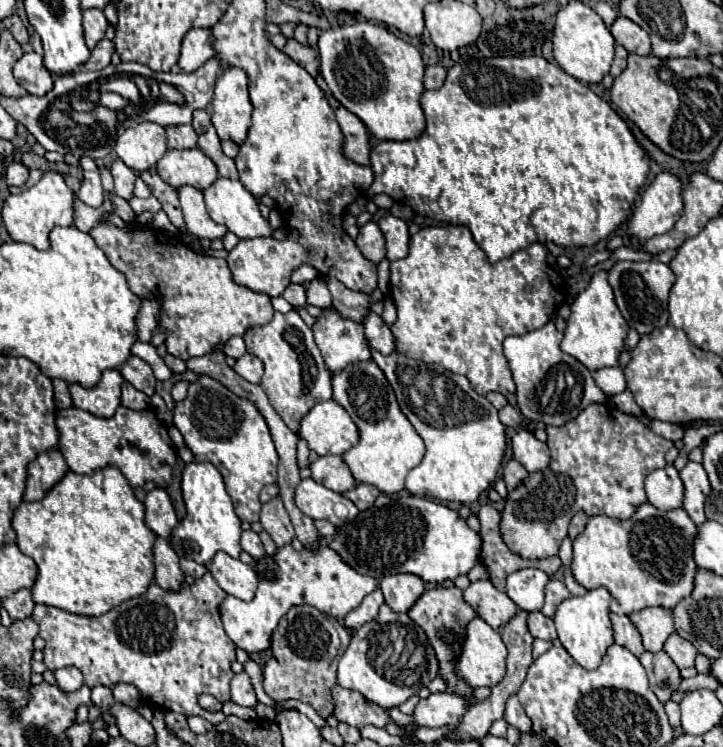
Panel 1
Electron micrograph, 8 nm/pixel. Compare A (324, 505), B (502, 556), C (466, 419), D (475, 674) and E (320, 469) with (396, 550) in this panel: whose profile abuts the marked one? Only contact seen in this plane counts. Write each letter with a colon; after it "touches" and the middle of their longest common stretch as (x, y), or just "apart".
A: touches (349, 521)
B: touches (480, 545)
C: touches (425, 497)
D: apart
E: apart

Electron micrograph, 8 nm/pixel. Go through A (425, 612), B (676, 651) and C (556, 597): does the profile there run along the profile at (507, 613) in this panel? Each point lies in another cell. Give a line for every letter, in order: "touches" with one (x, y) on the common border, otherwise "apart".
A: touches (469, 603)
B: apart
C: apart

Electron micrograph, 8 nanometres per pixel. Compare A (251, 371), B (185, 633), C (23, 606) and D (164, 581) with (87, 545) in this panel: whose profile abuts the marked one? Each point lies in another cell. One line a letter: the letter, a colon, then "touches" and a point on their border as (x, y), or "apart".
A: apart
B: touches (94, 615)
C: touches (32, 597)
D: touches (153, 559)

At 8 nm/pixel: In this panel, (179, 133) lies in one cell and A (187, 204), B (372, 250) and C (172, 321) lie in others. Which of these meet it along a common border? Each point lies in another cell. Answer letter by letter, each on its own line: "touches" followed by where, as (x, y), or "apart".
A: apart
B: apart
C: apart

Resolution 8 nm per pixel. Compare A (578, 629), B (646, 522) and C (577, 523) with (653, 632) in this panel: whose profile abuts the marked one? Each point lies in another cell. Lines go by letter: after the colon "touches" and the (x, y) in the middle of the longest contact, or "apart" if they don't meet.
A: apart
B: touches (650, 606)
C: apart

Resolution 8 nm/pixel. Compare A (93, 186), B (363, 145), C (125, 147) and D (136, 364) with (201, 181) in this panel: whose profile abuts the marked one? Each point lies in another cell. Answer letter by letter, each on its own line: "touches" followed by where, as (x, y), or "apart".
A: apart
B: apart
C: touches (160, 158)
D: apart

